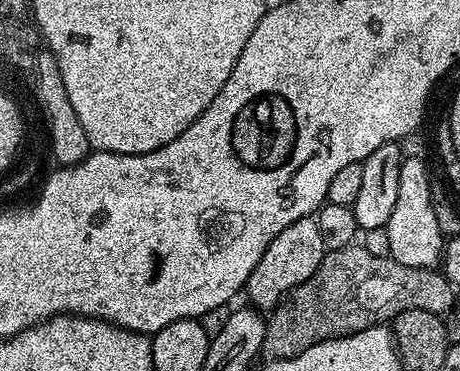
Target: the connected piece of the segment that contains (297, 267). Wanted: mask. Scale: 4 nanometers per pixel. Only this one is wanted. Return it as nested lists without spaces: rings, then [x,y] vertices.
[[[307,216],[288,224],[284,232],[277,234],[272,244],[268,244],[264,256],[260,256],[256,268],[248,276],[244,294],[250,297],[249,305],[259,312],[273,311],[291,290],[304,284],[304,280],[308,280],[308,276],[320,268],[326,251],[320,228],[313,217]]]

